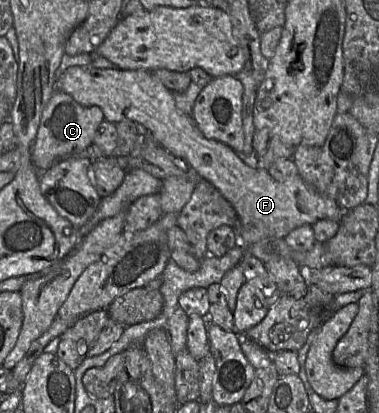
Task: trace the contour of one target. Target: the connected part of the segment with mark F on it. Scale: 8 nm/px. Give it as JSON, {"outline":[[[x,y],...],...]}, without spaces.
{"outline":[[[90,64],[72,66],[57,78],[56,89],[67,93],[84,107],[99,106],[103,111],[105,121],[117,124],[123,120],[131,120],[142,124],[160,146],[171,154],[184,159],[202,179],[210,182],[235,209],[237,224],[232,228],[235,229],[239,239],[239,245],[236,246],[247,248],[264,238],[285,238],[293,229],[302,225],[312,226],[323,219],[340,221],[344,209],[334,200],[317,192],[299,174],[279,182],[272,178],[267,170],[251,168],[246,165],[235,151],[226,144],[206,138],[197,128],[192,118],[177,108],[172,92],[151,72],[145,70],[99,69],[92,67]]]}

